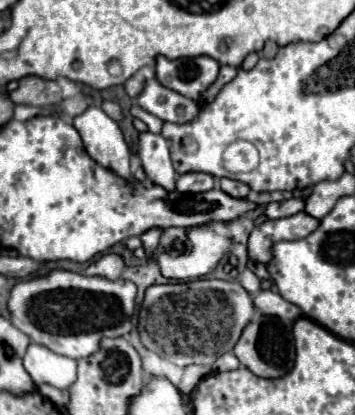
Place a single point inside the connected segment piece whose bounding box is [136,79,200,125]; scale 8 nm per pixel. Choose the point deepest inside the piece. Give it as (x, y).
(168, 105)

